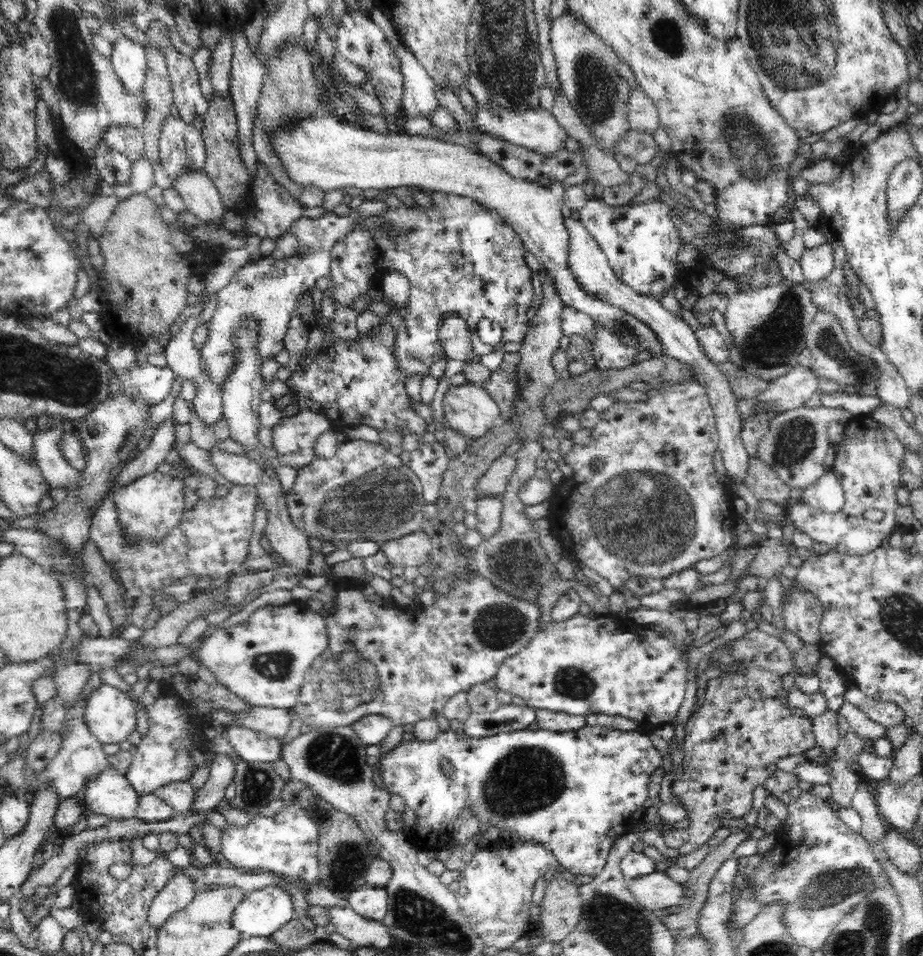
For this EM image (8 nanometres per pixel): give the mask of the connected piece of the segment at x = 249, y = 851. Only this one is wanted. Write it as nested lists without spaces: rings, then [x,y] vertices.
[[[288,805],[274,816],[256,816],[242,827],[236,828],[228,824],[222,830],[220,846],[222,855],[232,866],[240,866],[252,870],[252,873],[272,872],[275,875],[286,875],[300,879],[305,884],[318,883],[320,864],[318,854],[318,836],[320,830],[315,821],[310,819],[306,810],[297,805]]]

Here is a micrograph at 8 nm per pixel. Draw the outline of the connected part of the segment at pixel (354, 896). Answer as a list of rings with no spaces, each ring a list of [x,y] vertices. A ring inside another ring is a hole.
[[[364,884],[349,895],[348,904],[360,916],[373,921],[382,921],[388,909],[388,898],[385,887],[373,888]]]

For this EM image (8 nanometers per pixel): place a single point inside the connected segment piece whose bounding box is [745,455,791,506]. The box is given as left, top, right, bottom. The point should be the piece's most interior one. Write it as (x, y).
(761, 481)

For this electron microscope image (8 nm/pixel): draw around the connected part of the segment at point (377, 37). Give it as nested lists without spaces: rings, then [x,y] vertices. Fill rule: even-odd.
[[[346,10],[340,23],[337,25],[337,37],[334,42],[335,50],[342,54],[348,62],[360,66],[370,72],[370,82],[376,84],[380,92],[380,102],[386,110],[386,121],[391,133],[396,132],[392,129],[392,122],[395,123],[395,116],[399,114],[400,100],[404,94],[404,79],[401,73],[400,59],[394,54],[394,49],[386,36],[382,34],[382,29],[378,28],[370,15],[358,14],[358,10]]]

